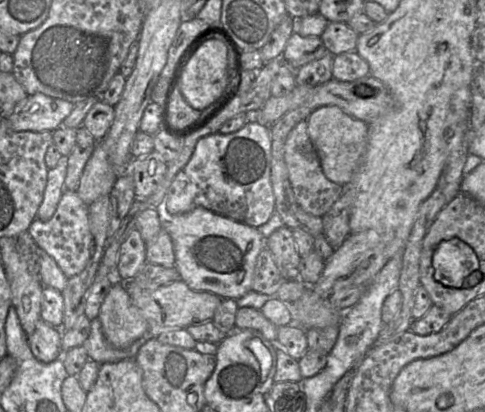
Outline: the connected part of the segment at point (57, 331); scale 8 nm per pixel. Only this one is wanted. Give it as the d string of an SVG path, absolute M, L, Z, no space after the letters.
M39 319L34 332L27 338L29 347L37 360L52 362L62 356L61 328L55 328Z

